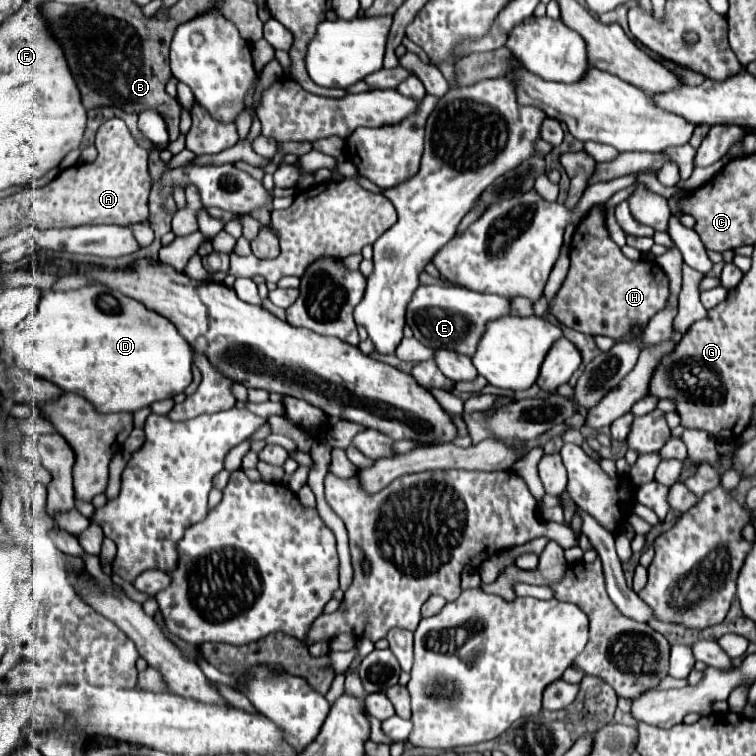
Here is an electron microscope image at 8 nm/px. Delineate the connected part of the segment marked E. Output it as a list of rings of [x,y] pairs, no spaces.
[[[418,286],[412,302],[408,304],[406,324],[412,328],[414,338],[420,340],[424,346],[430,346],[434,350],[454,350],[472,358],[478,346],[478,338],[482,338],[486,330],[486,322],[508,316],[510,302],[512,300],[494,294],[482,294],[456,286]]]

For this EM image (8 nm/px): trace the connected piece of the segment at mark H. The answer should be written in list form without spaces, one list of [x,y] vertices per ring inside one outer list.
[[[592,206],[576,226],[570,248],[570,268],[548,312],[564,326],[590,336],[608,336],[616,342],[634,342],[634,328],[644,330],[654,314],[664,310],[670,298],[670,280],[652,260],[628,260],[610,240],[602,206]]]

